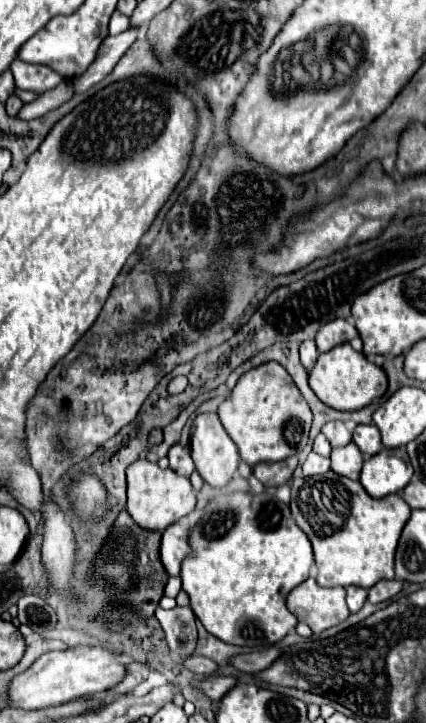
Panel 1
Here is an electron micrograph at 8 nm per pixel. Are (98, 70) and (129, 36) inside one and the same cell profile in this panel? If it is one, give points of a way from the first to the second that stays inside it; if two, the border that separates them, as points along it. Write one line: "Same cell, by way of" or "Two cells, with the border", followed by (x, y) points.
Same cell, by way of (115, 54)

